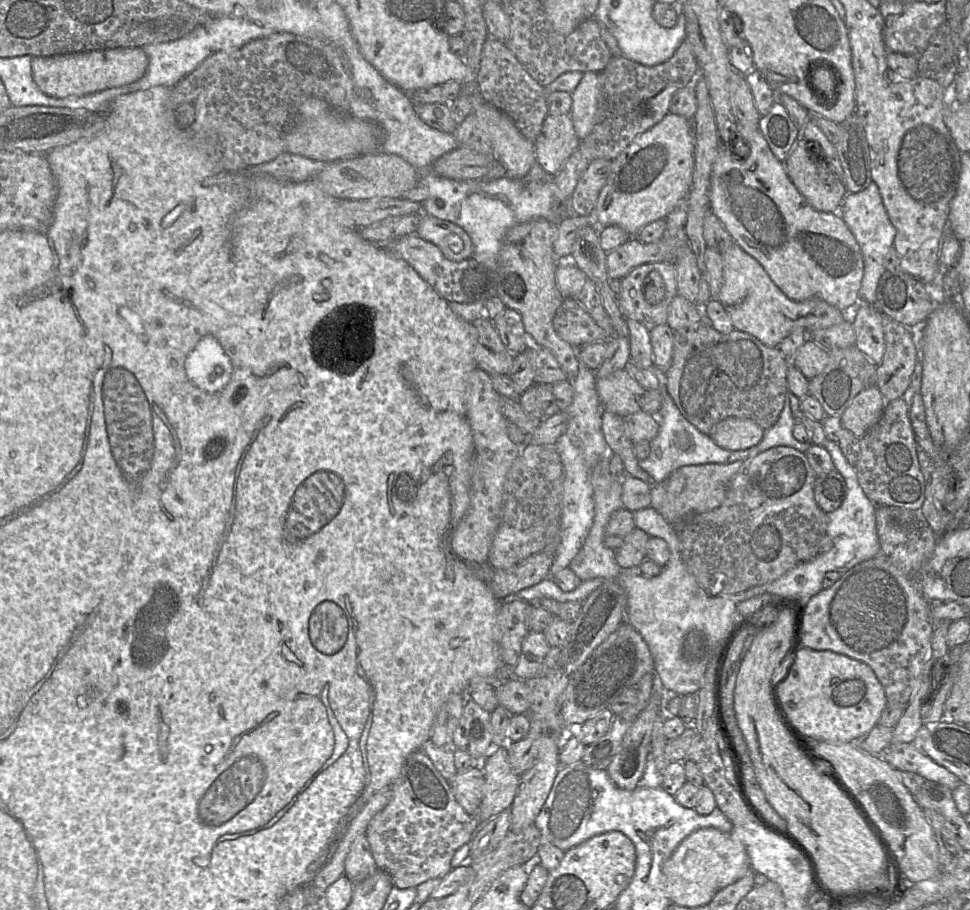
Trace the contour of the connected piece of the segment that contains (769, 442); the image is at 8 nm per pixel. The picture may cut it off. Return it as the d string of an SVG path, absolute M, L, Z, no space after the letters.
M788 389L785 397L783 410L777 422L769 429L764 431L762 440L756 446L745 450L732 451L727 463L735 461L745 461L757 454L777 446L792 447L802 453L805 453L812 443L799 442L793 437L793 427L796 423L791 408L788 396Z

